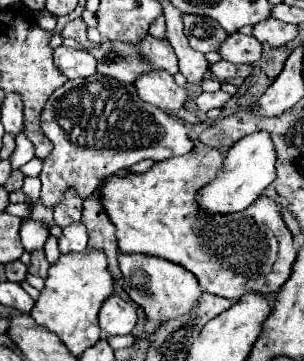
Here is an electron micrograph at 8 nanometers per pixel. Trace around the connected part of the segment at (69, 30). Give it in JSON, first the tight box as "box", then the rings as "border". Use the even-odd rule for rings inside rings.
{"box":[61,18,99,50],"border":[[[75,18],[71,22],[67,22],[67,26],[63,28],[61,32],[63,38],[73,38],[77,40],[85,50],[91,50],[91,48],[97,48],[99,44],[93,44],[89,38],[87,38],[87,24],[81,20],[81,18]]]}

